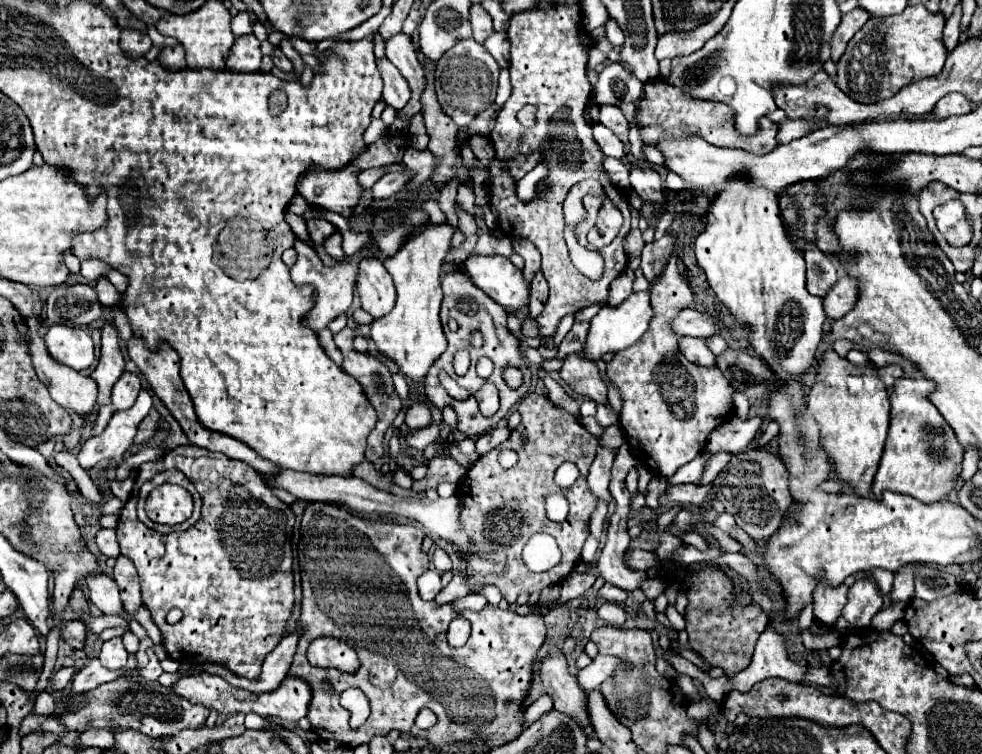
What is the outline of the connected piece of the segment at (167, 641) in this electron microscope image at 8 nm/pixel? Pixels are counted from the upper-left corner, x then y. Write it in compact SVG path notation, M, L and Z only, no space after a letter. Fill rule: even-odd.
M196 445L176 447L162 461L150 465L166 465L166 469L180 469L202 495L202 515L198 523L180 533L156 533L148 529L134 513L134 505L126 505L118 519L118 543L122 555L132 559L142 581L142 603L152 613L152 621L162 631L162 645L166 653L188 665L220 663L246 679L260 675L264 657L280 643L286 633L286 623L294 609L294 573L292 573L292 527L294 513L290 505L272 495L272 487L264 483L264 475L250 465L228 459L222 453L210 453ZM172 607L182 609L184 617L176 625L166 623Z

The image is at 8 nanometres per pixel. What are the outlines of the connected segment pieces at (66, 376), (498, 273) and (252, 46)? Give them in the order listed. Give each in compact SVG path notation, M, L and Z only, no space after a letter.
M26 319L26 327L28 327L28 337L30 337L30 343L28 343L28 349L30 349L30 355L32 355L32 361L34 361L34 369L38 373L38 377L44 381L44 385L48 387L52 399L56 403L60 403L62 407L74 411L76 415L80 415L82 419L86 419L94 407L96 407L96 383L90 379L90 377L84 377L82 373L54 361L46 347L44 347L44 339L38 335L38 325L40 325L40 319Z
M476 255L464 261L464 271L508 313L524 309L530 301L530 285L508 257Z
M244 35L236 37L230 49L230 59L226 61L226 69L236 73L254 73L260 69L260 61L260 41L254 35Z

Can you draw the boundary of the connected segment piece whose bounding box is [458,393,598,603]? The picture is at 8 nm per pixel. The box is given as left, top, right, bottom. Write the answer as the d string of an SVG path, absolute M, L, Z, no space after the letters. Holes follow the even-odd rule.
M530 393L518 403L518 413L522 415L518 429L510 433L508 441L482 455L476 465L468 469L464 481L458 487L458 495L462 501L460 523L468 539L472 539L472 545L476 547L472 555L464 557L468 561L468 593L480 591L480 585L496 585L508 603L514 603L520 591L540 593L544 587L556 585L572 573L572 569L580 561L582 545L588 537L590 513L594 511L598 501L586 483L588 469L596 455L594 435L590 435L574 415L570 415L562 407L556 407L548 397L536 393ZM520 433L528 435L526 445L520 443ZM500 449L512 449L518 453L518 463L508 471L498 465ZM566 461L574 463L580 475L572 487L562 491L570 501L568 519L564 523L552 523L544 515L544 497L552 491L560 491L554 483L554 471ZM518 505L532 505L532 519L518 519ZM536 531L550 533L562 551L562 561L544 573L532 573L522 561L522 547Z

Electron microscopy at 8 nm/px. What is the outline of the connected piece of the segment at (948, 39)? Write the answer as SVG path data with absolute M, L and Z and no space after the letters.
M960 3L954 9L954 15L946 21L946 29L944 29L944 45L948 45L948 53L952 51L952 47L956 47L958 43L958 35L960 35Z

